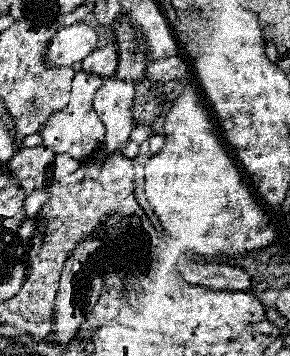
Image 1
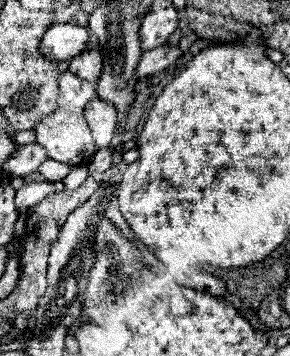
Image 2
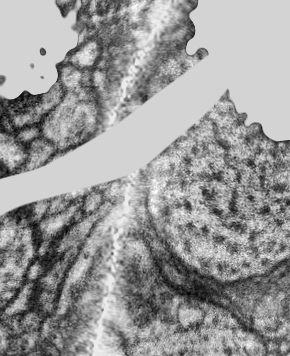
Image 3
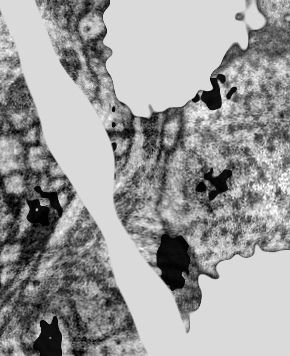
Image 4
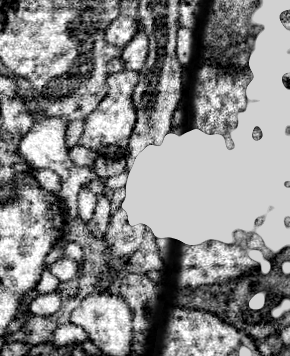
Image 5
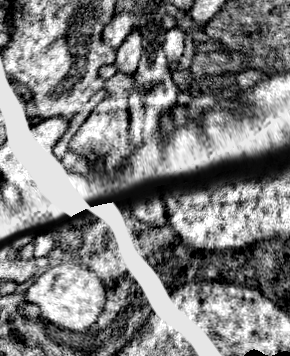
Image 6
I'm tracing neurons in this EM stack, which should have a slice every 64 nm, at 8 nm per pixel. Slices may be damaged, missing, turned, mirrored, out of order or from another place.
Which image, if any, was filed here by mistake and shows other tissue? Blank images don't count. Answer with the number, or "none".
none

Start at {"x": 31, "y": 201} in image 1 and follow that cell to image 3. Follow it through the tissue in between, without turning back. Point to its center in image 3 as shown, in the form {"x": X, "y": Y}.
{"x": 49, "y": 227}

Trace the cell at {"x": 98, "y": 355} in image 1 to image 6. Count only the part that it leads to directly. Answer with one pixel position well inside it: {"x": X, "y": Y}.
{"x": 69, "y": 296}

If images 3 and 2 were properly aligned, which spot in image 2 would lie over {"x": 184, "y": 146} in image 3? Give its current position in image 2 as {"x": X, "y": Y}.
{"x": 159, "y": 153}

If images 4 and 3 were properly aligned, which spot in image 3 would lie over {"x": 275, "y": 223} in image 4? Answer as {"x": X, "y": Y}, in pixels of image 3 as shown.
{"x": 265, "y": 239}

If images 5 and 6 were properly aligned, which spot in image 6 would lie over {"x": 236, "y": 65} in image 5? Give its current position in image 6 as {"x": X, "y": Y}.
{"x": 280, "y": 96}

